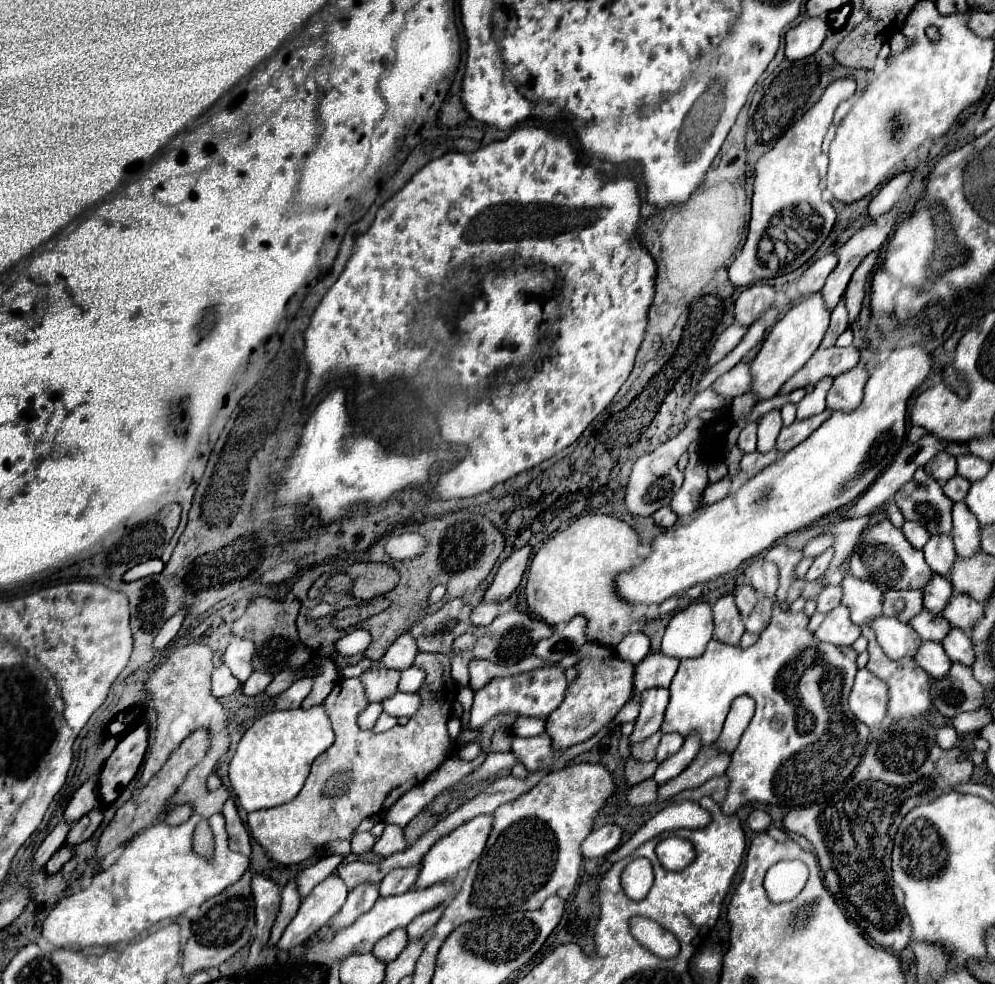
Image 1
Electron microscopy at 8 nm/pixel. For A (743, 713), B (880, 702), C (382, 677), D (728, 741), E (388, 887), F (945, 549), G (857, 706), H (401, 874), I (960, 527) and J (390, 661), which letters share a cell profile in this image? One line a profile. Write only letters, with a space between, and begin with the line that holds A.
A D
B G
C
E H
F
I
J

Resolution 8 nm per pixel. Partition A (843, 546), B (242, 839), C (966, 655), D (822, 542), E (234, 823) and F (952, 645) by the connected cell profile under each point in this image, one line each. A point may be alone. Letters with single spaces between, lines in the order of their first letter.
A
B E
C F
D

